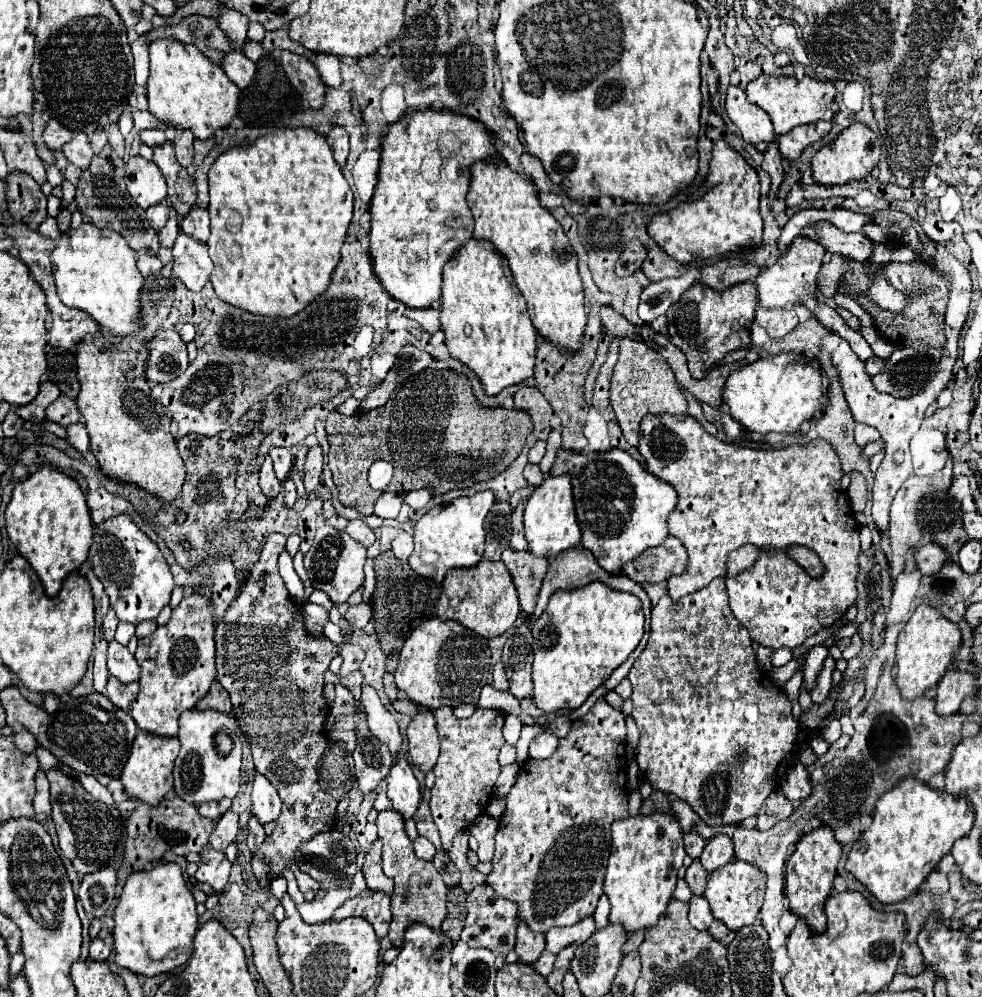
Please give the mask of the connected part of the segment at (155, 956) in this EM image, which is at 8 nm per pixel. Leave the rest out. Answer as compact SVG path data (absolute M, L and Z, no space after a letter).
M163 862L149 872L133 872L115 908L115 964L133 974L159 976L183 966L193 954L193 938L199 928L195 898L189 892L181 868Z

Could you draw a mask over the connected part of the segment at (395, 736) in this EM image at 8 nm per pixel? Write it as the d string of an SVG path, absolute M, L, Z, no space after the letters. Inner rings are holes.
M363 684L363 688L361 688L361 704L367 714L367 726L381 742L385 742L389 746L389 750L395 758L401 748L401 734L399 734L399 726L397 726L393 714L381 704L377 690L369 684Z

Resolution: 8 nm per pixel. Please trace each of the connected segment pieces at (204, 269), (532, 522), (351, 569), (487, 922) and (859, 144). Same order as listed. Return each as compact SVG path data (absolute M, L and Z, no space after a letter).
M181 232L173 246L173 262L173 276L179 278L189 290L199 292L207 284L211 274L207 244L199 244Z
M567 476L545 478L543 484L535 488L531 498L527 500L523 516L525 516L523 524L525 524L525 538L529 542L529 552L535 556L545 556L551 560L559 552L573 548L581 542L581 530L575 520L575 506L571 496L571 480L567 480Z
M321 526L317 530L317 536L309 552L305 554L305 568L313 586L317 590L323 590L331 598L331 602L337 606L337 604L347 602L347 598L361 588L365 560L367 560L367 548L363 548L363 544L359 544L349 534L337 528Z
M489 884L475 886L467 894L467 920L461 932L461 940L469 948L487 948L495 954L509 954L515 946L517 934L517 920L515 920L515 904L503 900Z
M859 122L851 124L835 138L835 142L831 142L815 152L815 156L811 160L813 180L823 186L835 186L835 184L841 186L851 180L863 180L877 166L879 156L881 156L881 146L879 146L875 132L869 130L865 124L859 124Z

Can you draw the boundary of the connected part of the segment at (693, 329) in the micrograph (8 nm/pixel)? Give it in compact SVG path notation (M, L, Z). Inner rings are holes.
M741 282L717 292L705 284L689 286L681 298L667 310L667 326L671 342L683 350L689 362L689 372L695 378L703 378L719 360L739 348L749 348L749 328L755 318L757 288L751 282Z

